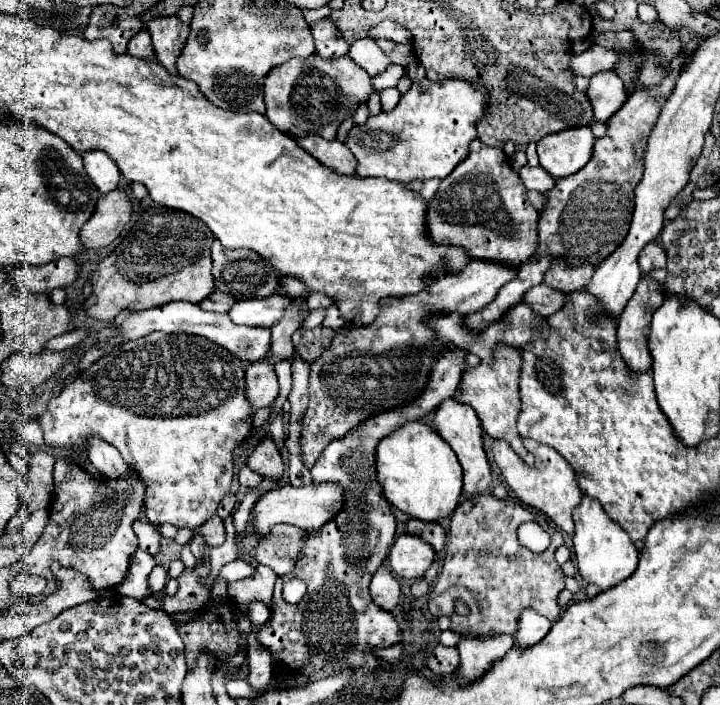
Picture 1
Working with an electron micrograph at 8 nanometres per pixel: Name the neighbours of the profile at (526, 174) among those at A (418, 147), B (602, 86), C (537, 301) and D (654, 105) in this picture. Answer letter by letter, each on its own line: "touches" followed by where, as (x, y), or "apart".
A: apart
B: apart
C: apart
D: touches (552, 187)

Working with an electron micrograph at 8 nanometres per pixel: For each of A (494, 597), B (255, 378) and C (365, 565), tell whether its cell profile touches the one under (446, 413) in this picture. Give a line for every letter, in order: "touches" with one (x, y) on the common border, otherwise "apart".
A: touches (476, 493)
B: apart
C: touches (443, 400)

